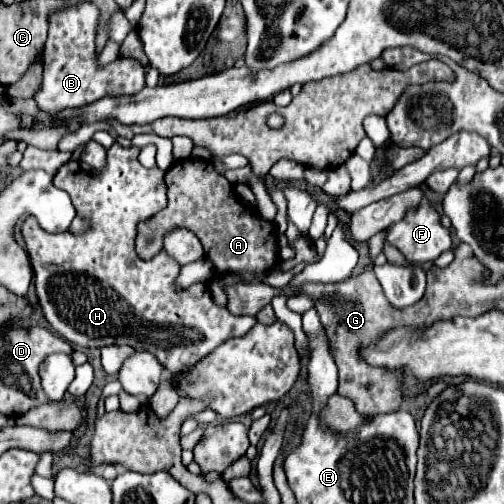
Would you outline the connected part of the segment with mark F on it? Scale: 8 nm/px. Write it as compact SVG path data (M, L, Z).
M422 199L416 211L408 211L402 221L388 227L386 241L396 245L412 263L434 261L442 251L452 249L450 231L442 227L440 215L428 199Z

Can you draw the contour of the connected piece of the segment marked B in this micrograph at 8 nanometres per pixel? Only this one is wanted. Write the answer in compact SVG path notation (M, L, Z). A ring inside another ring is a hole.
M80 3L66 11L58 11L50 19L48 41L44 47L44 77L36 93L36 103L46 113L60 113L66 109L80 109L106 95L134 95L146 85L144 67L134 59L116 59L104 69L96 69L94 35L98 25L98 7L94 3Z

